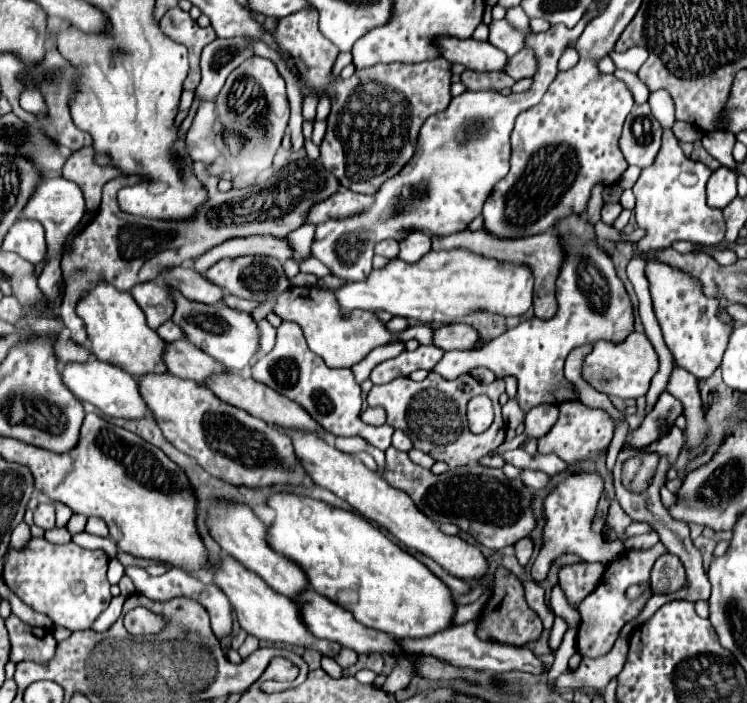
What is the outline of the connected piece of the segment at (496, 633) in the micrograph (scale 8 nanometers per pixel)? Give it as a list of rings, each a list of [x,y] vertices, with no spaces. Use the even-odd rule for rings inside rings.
[[[500,569],[496,573],[496,583],[494,583],[494,593],[492,597],[488,599],[484,611],[482,611],[482,617],[480,617],[480,627],[478,627],[478,635],[482,639],[496,639],[500,643],[510,643],[510,645],[526,645],[530,641],[536,641],[540,639],[544,627],[542,627],[542,621],[540,617],[532,611],[532,609],[526,609],[526,603],[522,601],[524,597],[510,597],[506,601],[506,571]]]

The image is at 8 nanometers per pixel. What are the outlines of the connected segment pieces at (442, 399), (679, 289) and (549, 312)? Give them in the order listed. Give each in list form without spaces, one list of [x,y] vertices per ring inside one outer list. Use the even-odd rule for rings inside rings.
[[[430,371],[428,377],[420,383],[412,381],[410,377],[398,377],[386,385],[374,385],[368,393],[368,405],[384,407],[388,413],[386,423],[394,429],[404,431],[414,443],[414,449],[432,455],[436,461],[446,461],[450,467],[460,467],[460,465],[478,463],[484,455],[494,451],[504,441],[506,425],[502,421],[502,407],[498,403],[502,391],[504,391],[504,383],[500,379],[496,379],[490,385],[484,385],[478,383],[472,375],[464,373],[448,381],[442,375]],[[474,395],[488,395],[493,403],[494,421],[488,427],[488,431],[480,435],[468,431],[466,425],[466,405],[468,399],[472,399]]]
[[[648,257],[646,275],[654,301],[654,313],[676,363],[696,375],[696,379],[708,379],[720,365],[730,337],[730,327],[720,323],[716,317],[716,301],[704,295],[704,285],[700,285],[694,275],[680,271],[678,267],[670,267],[668,263],[660,263],[656,257]]]
[[[478,229],[478,231],[458,231],[452,235],[432,235],[432,249],[454,249],[454,247],[464,247],[470,249],[478,255],[484,257],[492,257],[498,261],[514,261],[514,263],[524,263],[532,269],[534,273],[534,315],[538,319],[550,319],[556,315],[558,311],[558,303],[556,303],[555,284],[560,265],[562,265],[562,247],[558,243],[558,235],[554,235],[552,231],[540,233],[540,235],[532,235],[532,237],[516,237],[516,239],[500,239],[494,237],[492,233],[488,233],[486,229]]]

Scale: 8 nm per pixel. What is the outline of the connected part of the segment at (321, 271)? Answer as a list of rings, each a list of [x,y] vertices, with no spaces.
[[[308,257],[308,259],[299,260],[300,271],[306,271],[306,273],[314,273],[316,277],[326,277],[330,271],[314,257]]]

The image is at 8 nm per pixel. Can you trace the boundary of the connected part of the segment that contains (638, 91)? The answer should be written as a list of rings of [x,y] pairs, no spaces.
[[[616,69],[616,71],[614,71],[614,77],[616,77],[616,79],[620,79],[620,81],[624,81],[624,83],[630,87],[630,91],[632,91],[632,95],[634,95],[636,105],[640,105],[640,103],[644,103],[644,101],[648,99],[648,93],[650,93],[650,91],[648,91],[648,87],[638,79],[638,75]]]

